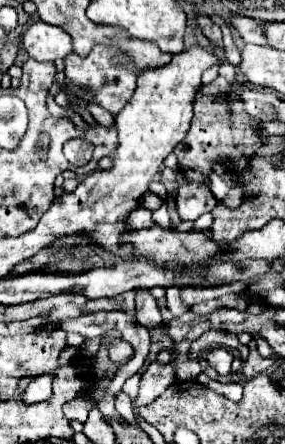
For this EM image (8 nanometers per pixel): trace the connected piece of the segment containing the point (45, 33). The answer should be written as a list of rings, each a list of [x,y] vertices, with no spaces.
[[[33,21],[23,35],[23,47],[37,61],[55,61],[71,51],[71,37],[49,23]]]

